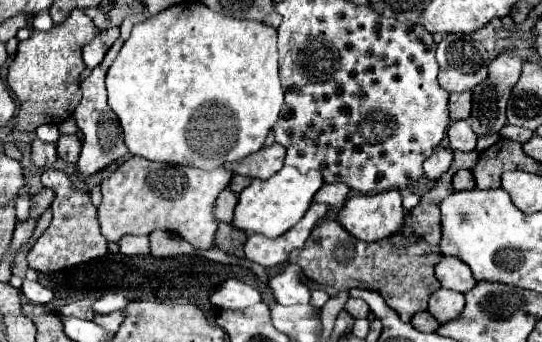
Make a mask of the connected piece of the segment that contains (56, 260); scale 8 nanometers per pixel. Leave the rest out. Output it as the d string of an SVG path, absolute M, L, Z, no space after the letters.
M56 169L44 171L42 183L44 183L44 187L48 187L56 193L52 207L50 207L54 217L52 217L48 229L36 239L34 247L28 251L28 267L42 271L42 273L56 273L60 269L104 257L108 253L108 247L106 247L106 239L100 233L96 207L92 205L90 195L82 193L80 189L74 189L72 183L68 181L68 175L62 171L56 171Z

